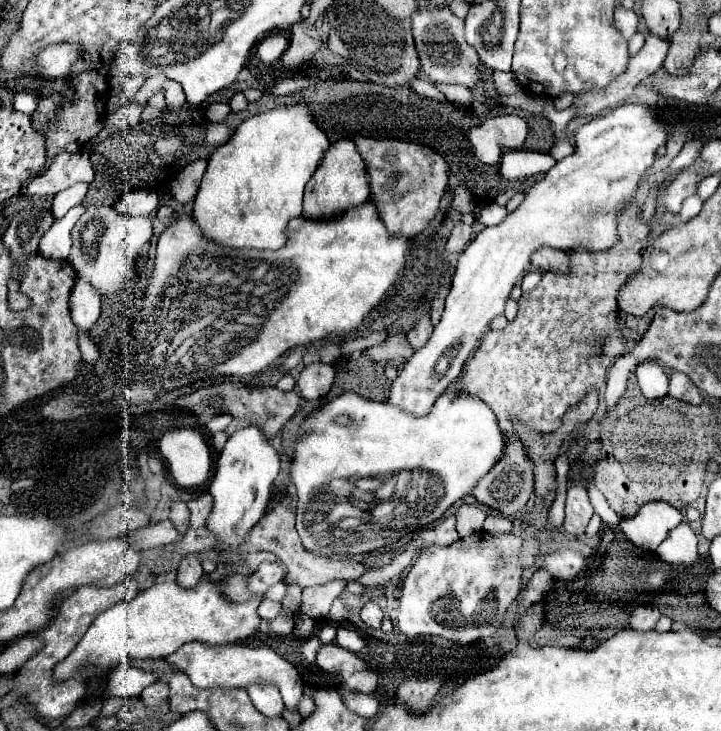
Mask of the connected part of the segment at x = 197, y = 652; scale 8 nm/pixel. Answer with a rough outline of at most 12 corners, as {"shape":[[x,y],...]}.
{"shape":[[186,643],[166,657],[196,687],[270,681],[296,709],[302,681],[270,647]]}

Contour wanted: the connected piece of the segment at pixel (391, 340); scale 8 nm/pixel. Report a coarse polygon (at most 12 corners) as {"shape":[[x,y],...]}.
{"shape":[[404,333],[390,335],[384,343],[366,349],[374,361],[408,359],[414,349]]}

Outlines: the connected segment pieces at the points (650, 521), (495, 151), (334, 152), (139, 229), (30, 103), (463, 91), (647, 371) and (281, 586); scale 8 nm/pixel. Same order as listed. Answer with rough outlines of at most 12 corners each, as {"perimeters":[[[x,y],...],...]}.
{"perimeters":[[[646,503],[620,529],[654,551],[682,513],[668,503]],[[518,115],[484,121],[468,135],[474,157],[500,163],[520,149],[526,121]],[[348,139],[330,145],[304,191],[304,219],[368,201],[366,165]],[[92,205],[68,261],[100,295],[134,277],[148,215]],[[16,93],[14,109],[34,113],[38,99],[30,93]],[[438,85],[446,99],[458,107],[472,103],[472,93],[462,85]],[[658,363],[636,367],[648,399],[668,395],[668,375]],[[279,582],[268,589],[264,598],[281,602],[287,584]]]}

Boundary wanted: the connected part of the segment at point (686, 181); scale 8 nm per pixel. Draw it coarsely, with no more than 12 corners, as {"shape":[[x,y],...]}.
{"shape":[[692,167],[682,171],[662,193],[662,205],[678,213],[702,179]]}

